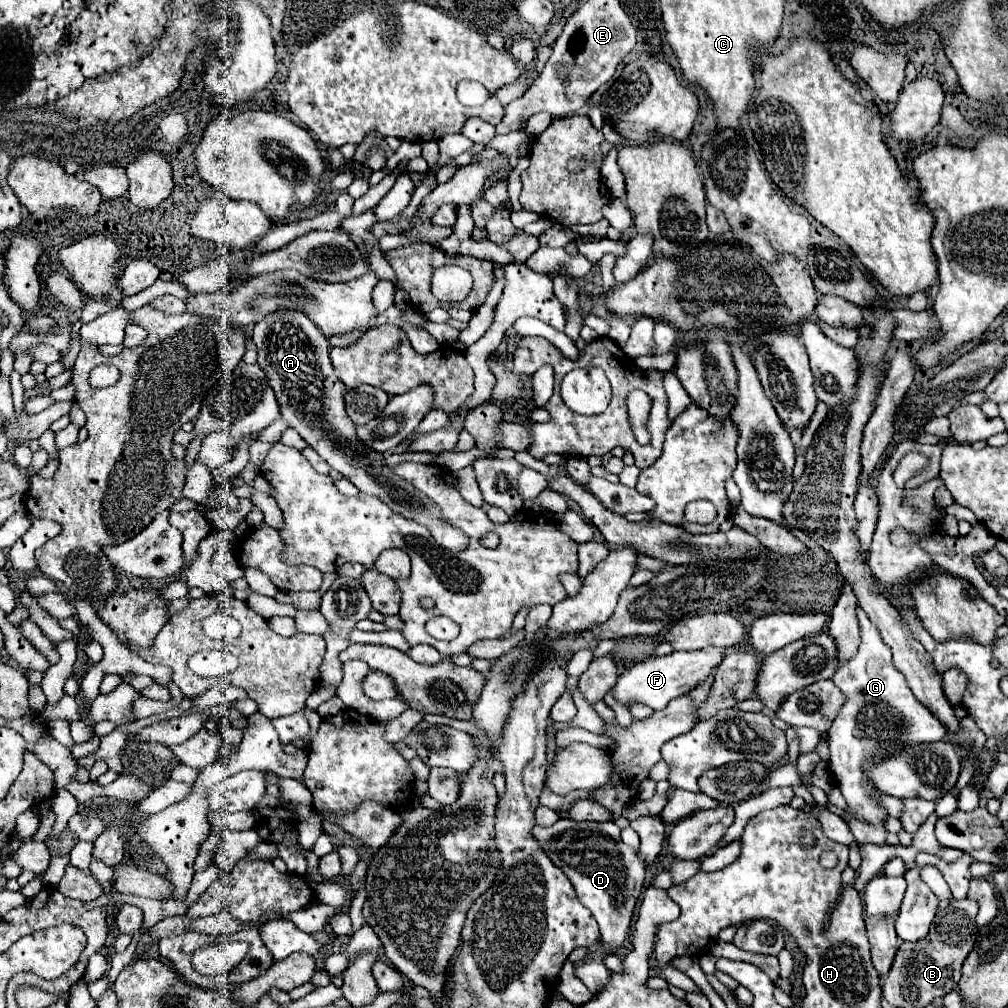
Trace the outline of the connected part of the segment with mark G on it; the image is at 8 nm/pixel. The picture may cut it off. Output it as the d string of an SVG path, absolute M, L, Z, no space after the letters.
M857 608L857 618L861 626L861 646L857 654L833 674L835 686L845 694L845 704L827 732L831 750L829 766L835 786L847 800L849 812L845 814L855 840L885 844L885 820L889 814L879 804L881 790L867 776L865 758L869 756L871 762L881 762L889 754L897 754L909 744L939 742L945 738L945 730L941 724L937 724L937 720L933 720L933 716L929 716L929 710L917 702L913 692L907 688L905 678L893 668L889 646L881 640L877 628L861 608Z

